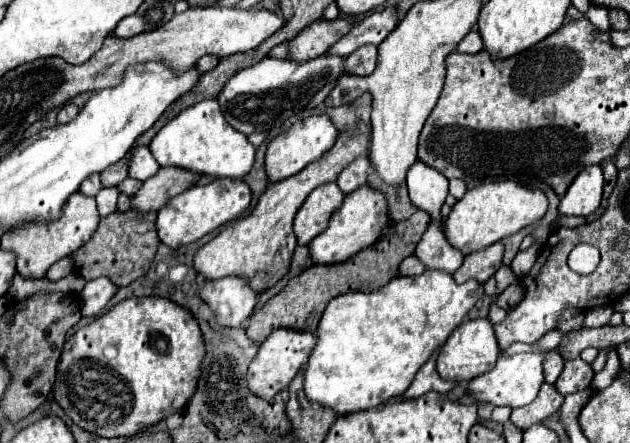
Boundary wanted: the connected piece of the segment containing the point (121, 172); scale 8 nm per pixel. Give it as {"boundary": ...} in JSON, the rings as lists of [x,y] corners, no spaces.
{"boundary":[[[126,154],[122,160],[118,160],[116,164],[112,164],[110,168],[106,168],[102,172],[104,186],[116,186],[124,178],[128,178],[128,164],[130,164],[130,154]]]}

